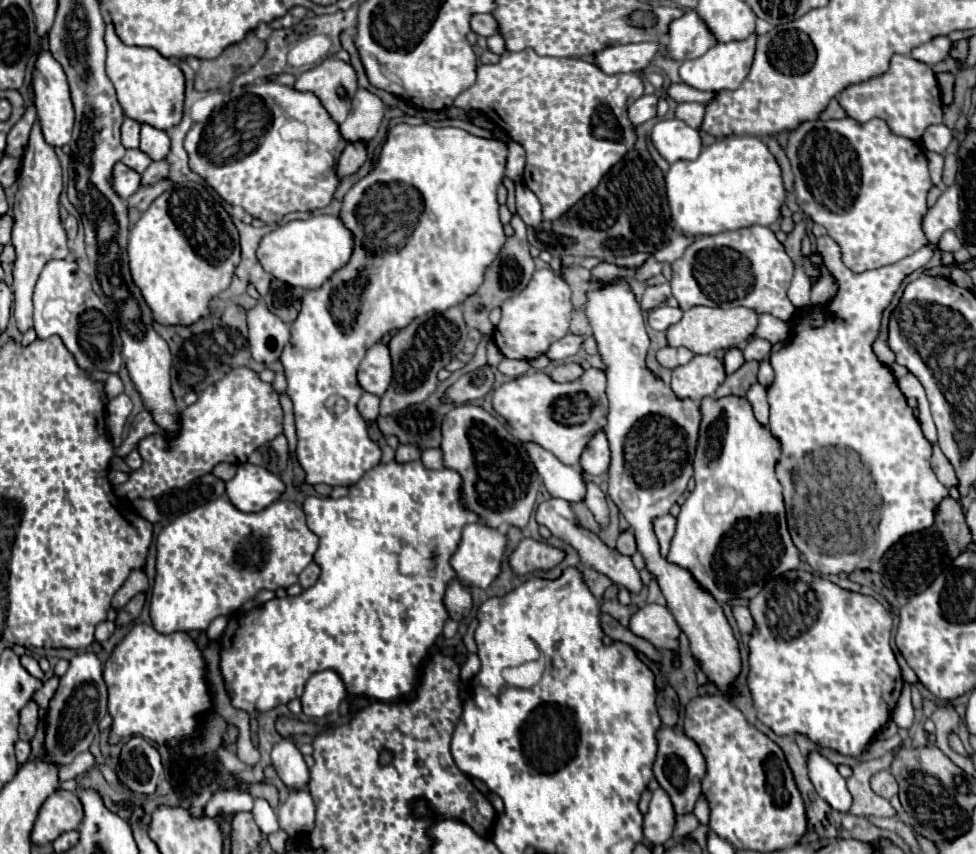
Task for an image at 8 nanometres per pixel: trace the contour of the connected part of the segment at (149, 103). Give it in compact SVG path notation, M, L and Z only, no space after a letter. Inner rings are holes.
M110 21L106 23L104 43L108 49L106 73L114 83L124 113L138 123L148 123L164 131L178 125L178 121L182 119L184 105L184 73L180 71L176 61L160 55L156 49L124 45Z

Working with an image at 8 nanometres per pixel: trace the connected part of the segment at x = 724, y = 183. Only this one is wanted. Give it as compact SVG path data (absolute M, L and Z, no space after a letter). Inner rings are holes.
M730 135L702 149L696 161L676 161L666 173L672 217L686 235L716 235L752 225L772 225L786 199L782 169L760 137Z

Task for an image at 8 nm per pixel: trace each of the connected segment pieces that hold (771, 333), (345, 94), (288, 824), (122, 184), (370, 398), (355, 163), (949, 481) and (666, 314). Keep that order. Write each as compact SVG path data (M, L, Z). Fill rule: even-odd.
M768 313L760 315L760 323L756 327L756 333L754 337L760 337L760 339L766 339L770 343L778 343L778 341L784 341L788 337L788 325Z
M328 57L314 69L304 71L296 79L294 89L314 93L332 119L340 123L348 117L352 97L358 89L356 71L350 63L344 63L338 57Z
M292 789L286 803L278 809L278 819L290 837L310 831L314 827L314 801L308 789Z
M116 163L114 167L114 189L122 199L128 199L140 187L140 173L128 169L124 163Z
M362 393L360 401L358 401L358 411L360 411L360 415L362 415L366 421L376 421L376 417L380 415L378 409L380 409L380 397L376 397L376 395L372 395L372 393Z
M356 141L356 143L346 145L346 149L340 157L340 163L338 163L338 175L340 177L352 175L362 167L362 163L366 161L366 155L368 155L366 147L368 147L368 143L364 143L364 141Z
M934 445L932 469L934 469L934 473L936 473L936 477L938 477L938 481L940 481L942 485L946 485L946 487L958 485L958 477L956 477L954 469L952 469L952 463L944 457L944 453L942 453L942 449L940 449L938 445Z
M660 305L656 309L650 311L650 327L656 329L656 331L666 331L668 327L676 325L682 317L682 311L680 309L674 309L674 307L668 307L668 305Z

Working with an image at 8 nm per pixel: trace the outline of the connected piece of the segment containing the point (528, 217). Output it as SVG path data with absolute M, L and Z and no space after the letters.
M516 183L516 207L518 207L518 215L526 225L530 227L540 225L542 221L540 201L524 183Z

